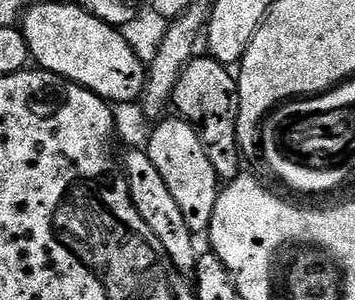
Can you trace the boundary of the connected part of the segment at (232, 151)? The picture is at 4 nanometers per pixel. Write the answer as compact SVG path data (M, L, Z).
M195 55L184 67L172 91L171 101L178 116L189 122L197 131L213 163L213 171L220 182L226 183L240 176L239 169L239 83L236 74L228 66L210 55Z

